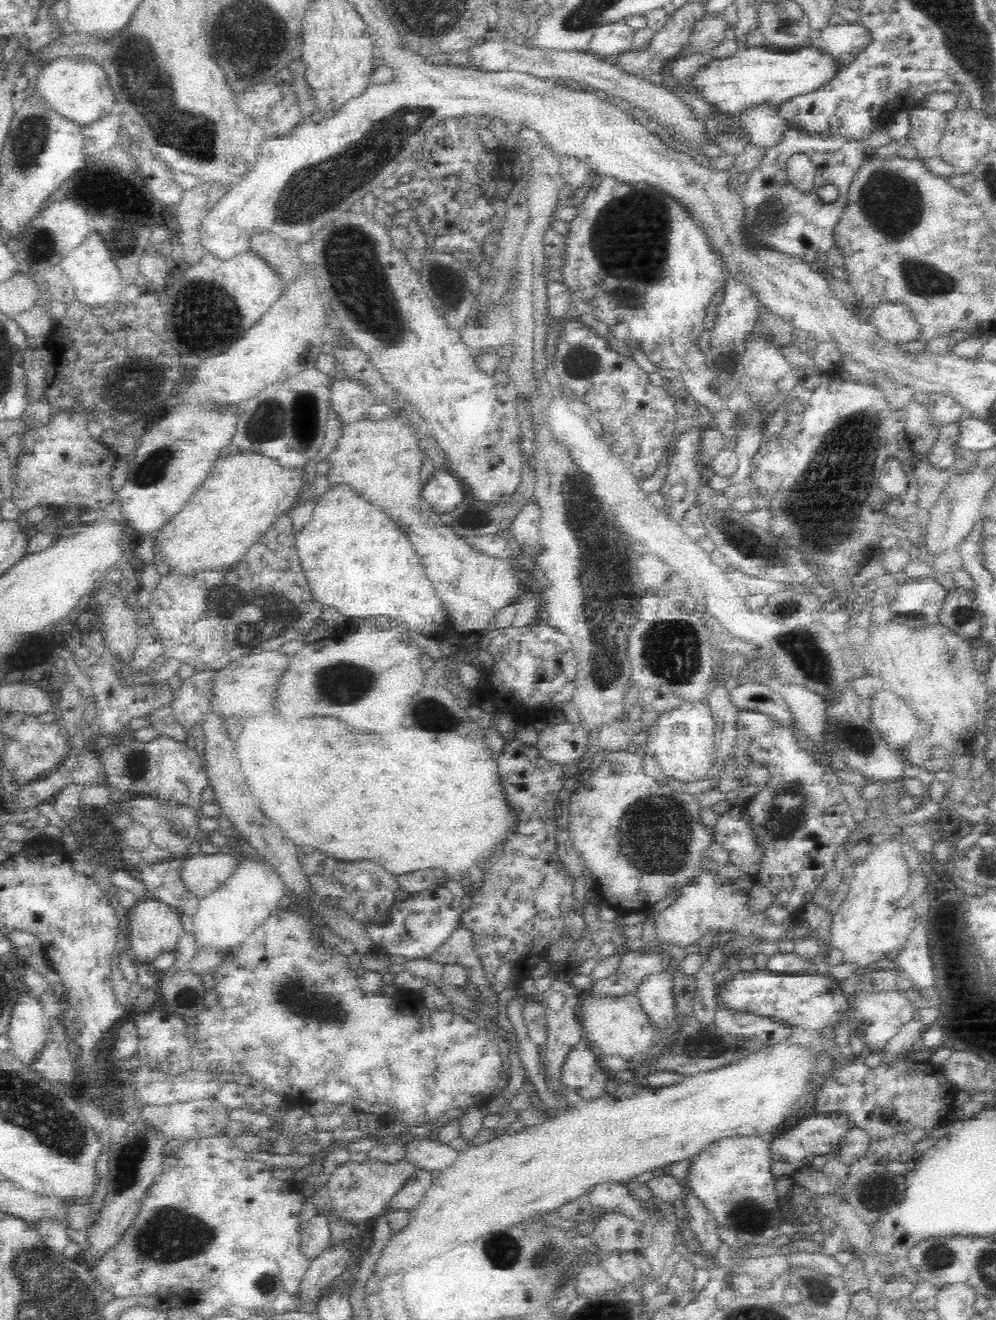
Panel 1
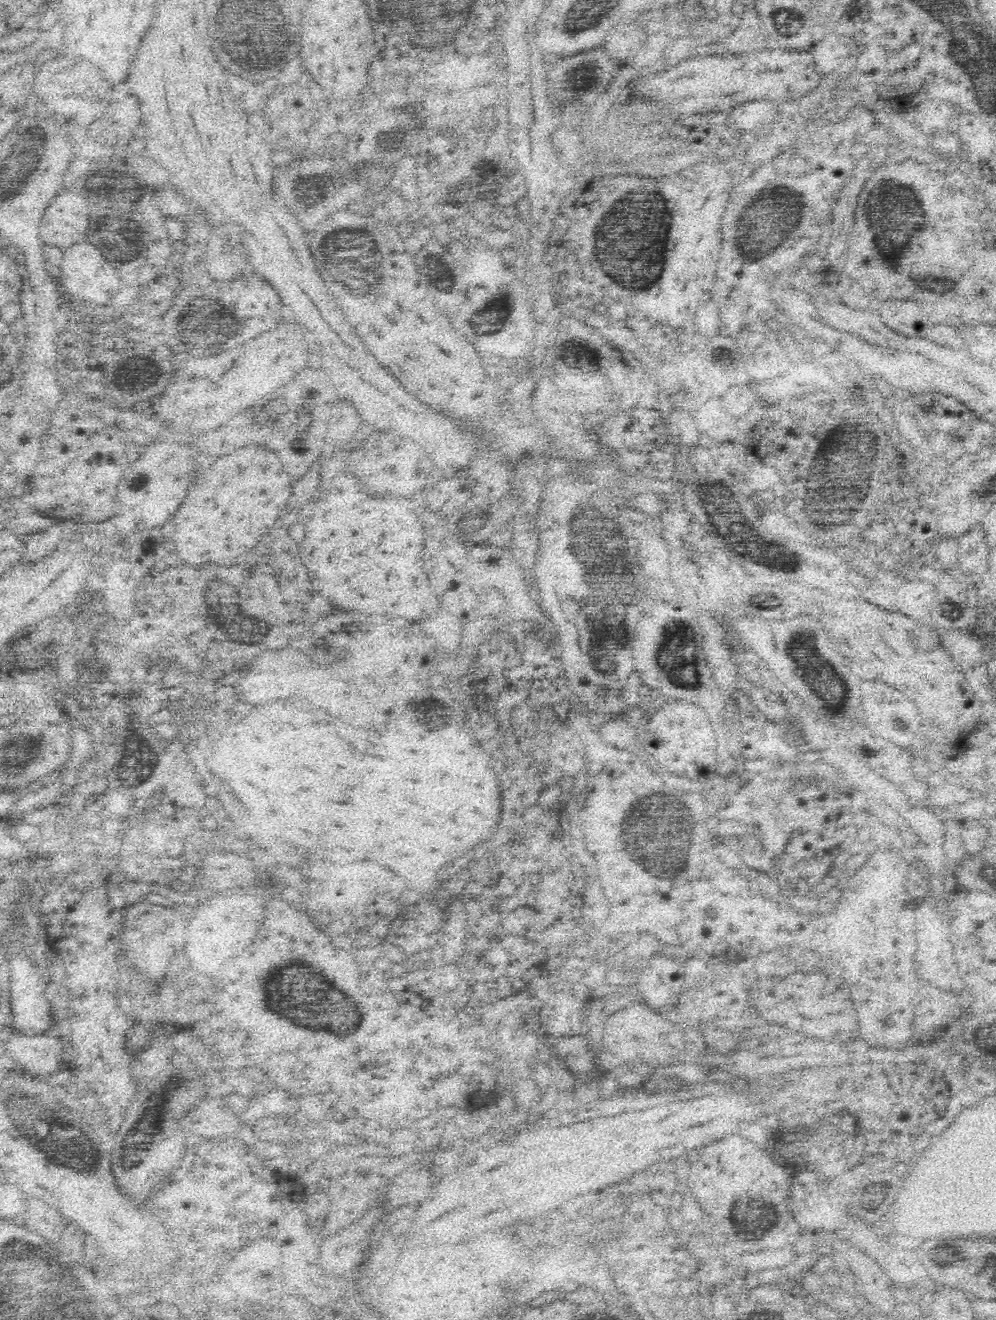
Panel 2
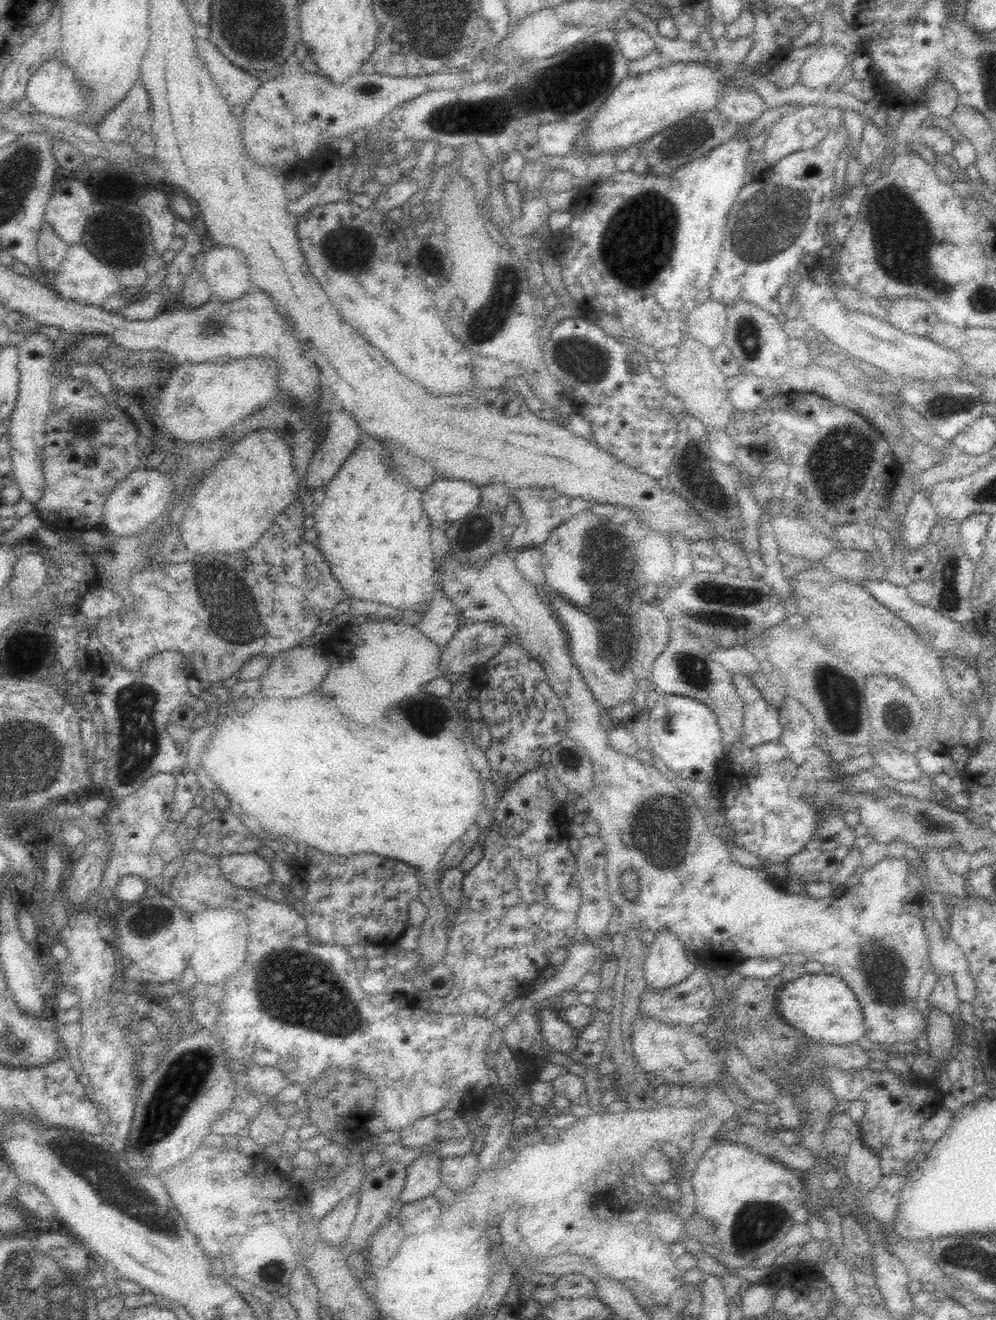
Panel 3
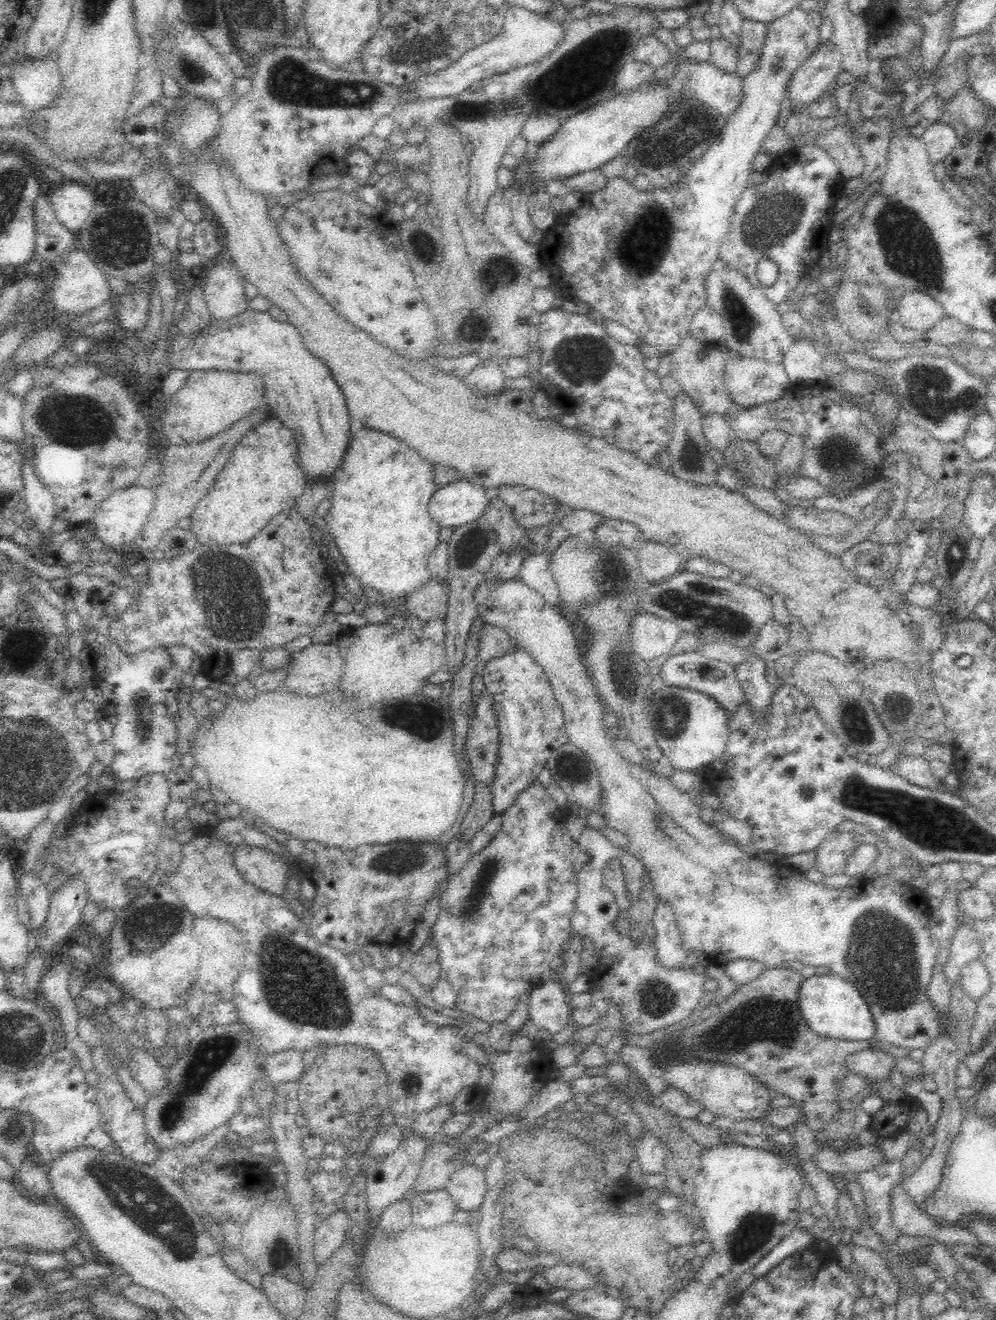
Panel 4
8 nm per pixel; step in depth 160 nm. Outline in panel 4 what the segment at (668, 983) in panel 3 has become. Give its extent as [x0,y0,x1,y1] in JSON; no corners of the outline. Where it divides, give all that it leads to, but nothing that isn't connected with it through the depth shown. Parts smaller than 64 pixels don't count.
[653,904,692,969]

